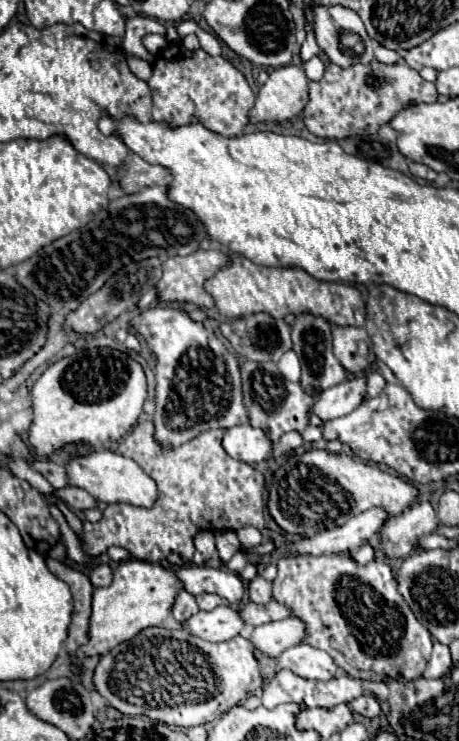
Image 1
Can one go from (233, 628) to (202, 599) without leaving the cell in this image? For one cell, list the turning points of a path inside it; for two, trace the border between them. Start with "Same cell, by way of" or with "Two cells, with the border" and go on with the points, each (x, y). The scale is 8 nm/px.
Two cells, with the border (200, 609), (209, 611), (214, 610), (217, 606), (229, 604)

